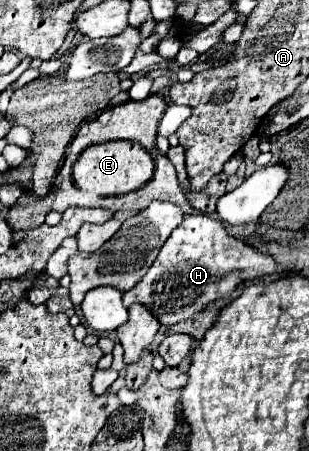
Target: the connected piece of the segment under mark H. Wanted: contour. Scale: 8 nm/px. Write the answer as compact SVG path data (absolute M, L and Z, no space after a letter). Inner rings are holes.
M185 215L181 225L173 229L171 237L161 247L147 277L123 293L123 303L129 307L139 301L159 319L159 323L171 327L183 319L191 319L215 299L227 297L241 281L253 279L261 273L271 273L275 267L277 263L273 257L263 255L253 245L245 245L243 241L231 237L221 221L187 221ZM169 281L171 287L161 287Z

